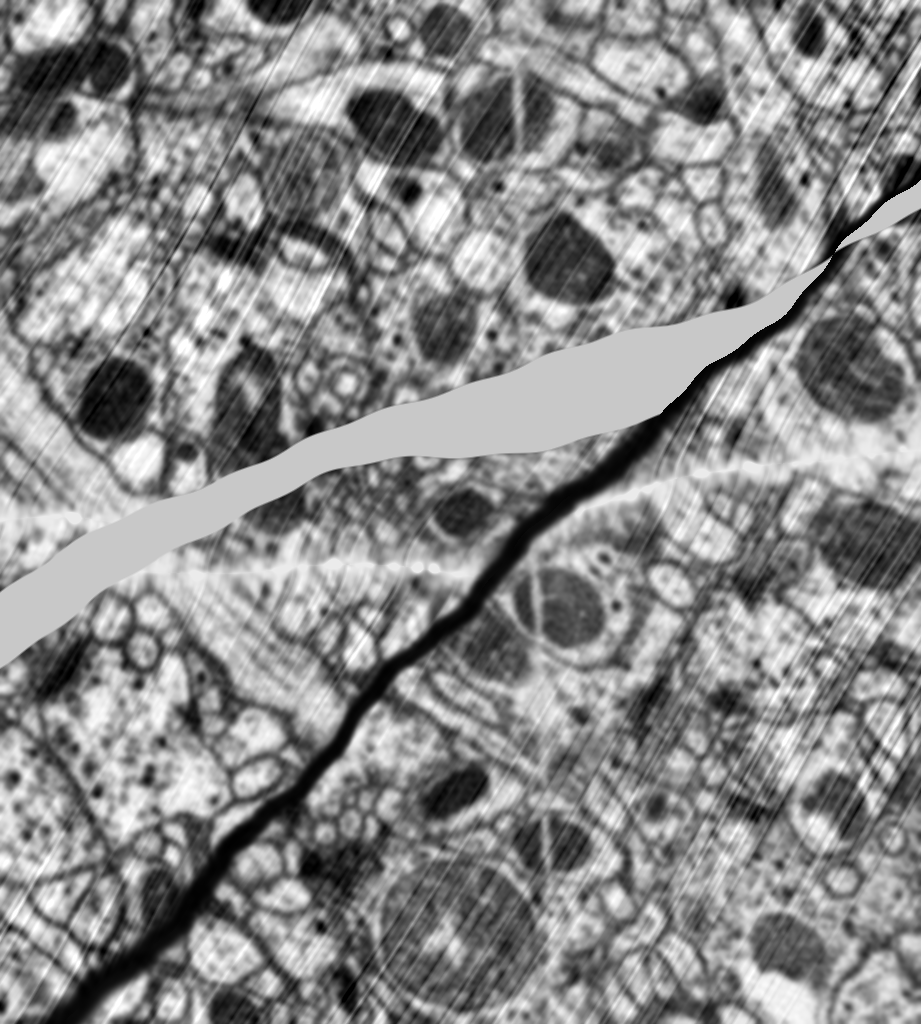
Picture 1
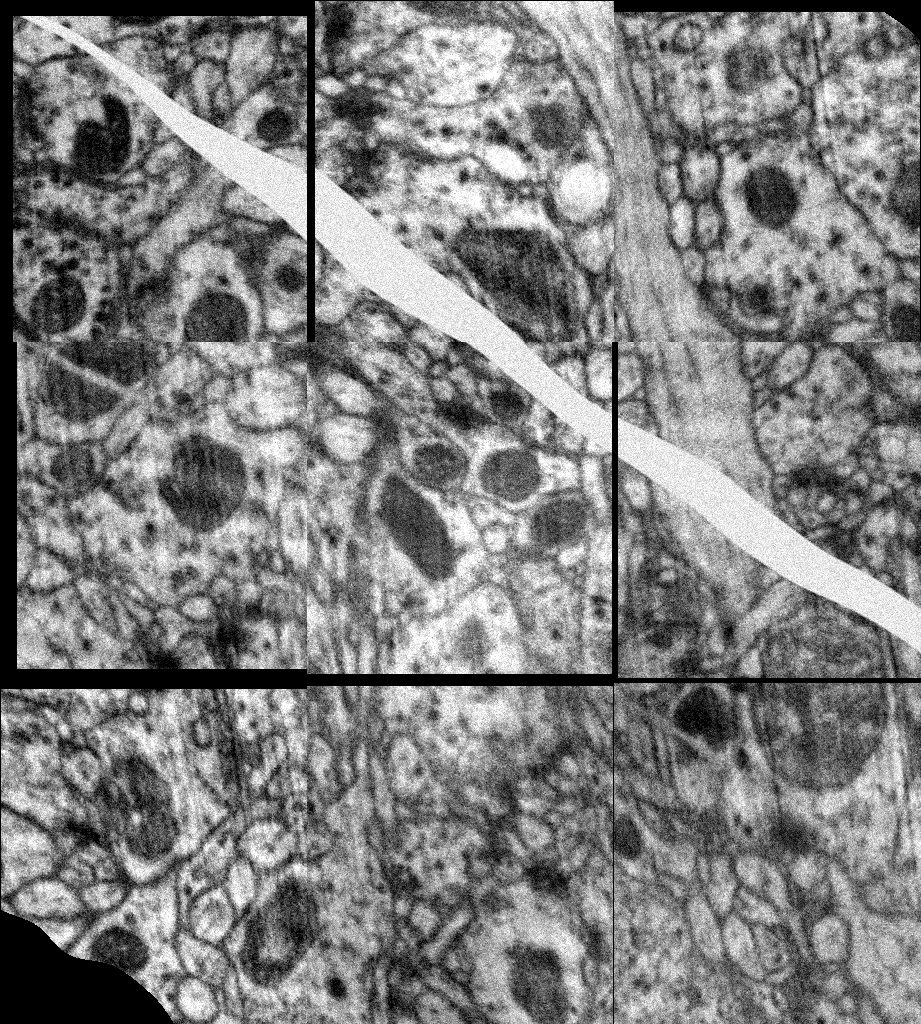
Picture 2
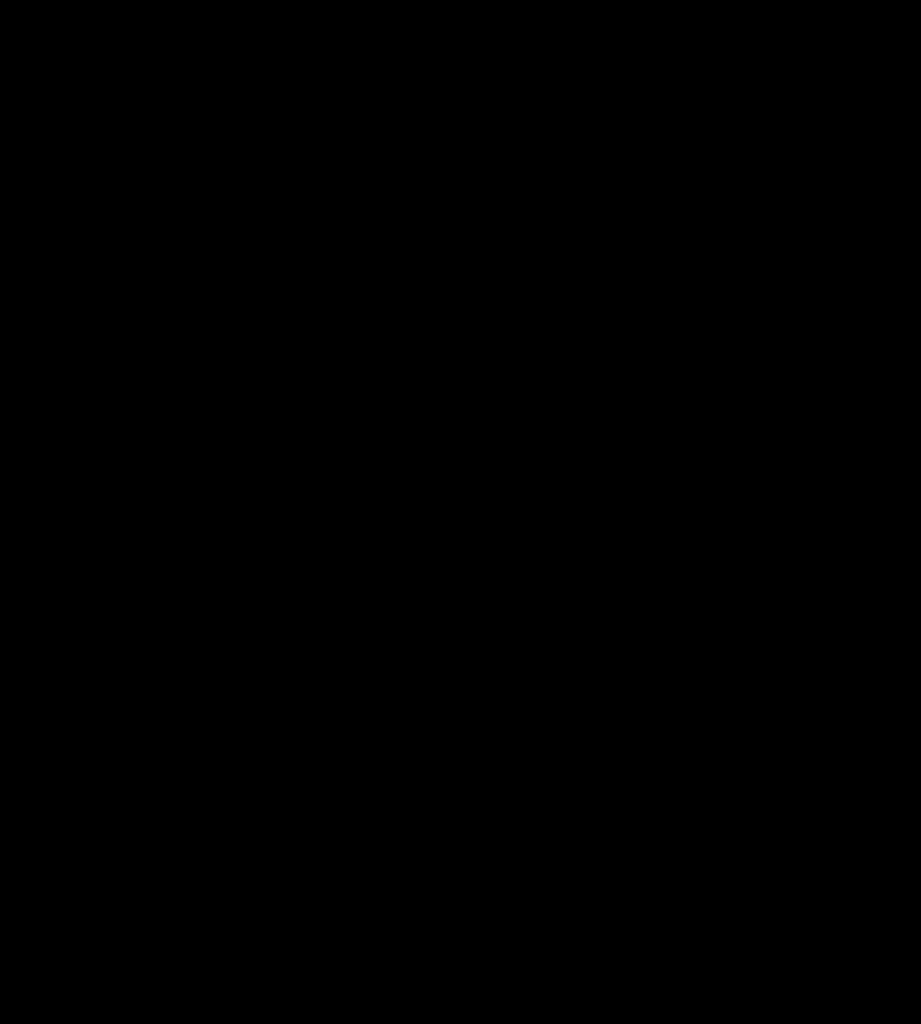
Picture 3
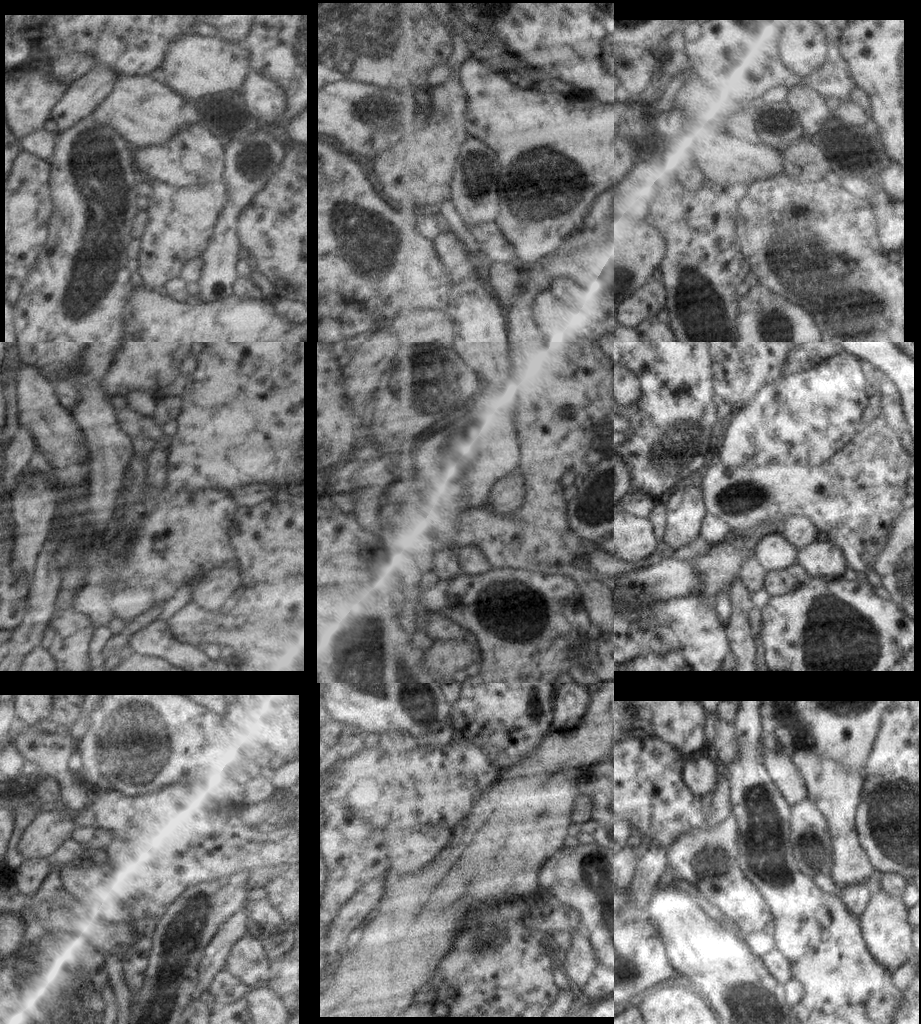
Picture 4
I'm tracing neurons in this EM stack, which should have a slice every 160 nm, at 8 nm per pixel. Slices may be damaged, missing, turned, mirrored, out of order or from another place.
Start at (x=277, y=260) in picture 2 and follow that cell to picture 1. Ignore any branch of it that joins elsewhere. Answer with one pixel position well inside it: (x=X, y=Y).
(x=294, y=250)

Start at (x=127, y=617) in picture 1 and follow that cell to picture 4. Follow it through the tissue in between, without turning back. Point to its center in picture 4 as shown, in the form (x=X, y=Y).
(x=822, y=559)

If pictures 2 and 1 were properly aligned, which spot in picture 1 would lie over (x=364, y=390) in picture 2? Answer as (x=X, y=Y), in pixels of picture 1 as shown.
(x=405, y=373)

